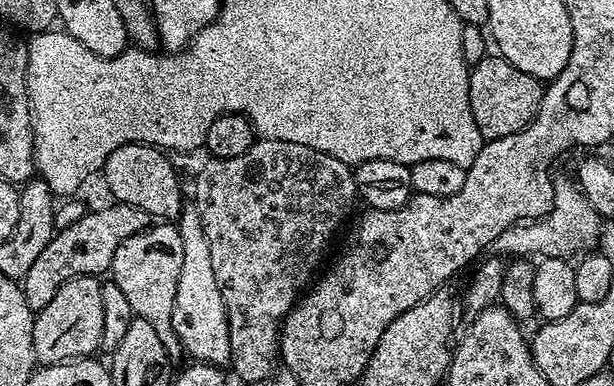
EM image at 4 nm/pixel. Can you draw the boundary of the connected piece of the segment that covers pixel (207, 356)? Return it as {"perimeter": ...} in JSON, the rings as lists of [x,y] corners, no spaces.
{"perimeter":[[[186,204],[175,224],[183,239],[183,267],[179,270],[179,291],[175,291],[174,331],[184,352],[193,356],[190,358],[194,362],[221,367],[228,362],[231,351],[229,324],[223,295],[219,295],[219,283],[215,283],[215,271],[211,271],[211,247],[207,235],[203,235],[196,204]]]}

